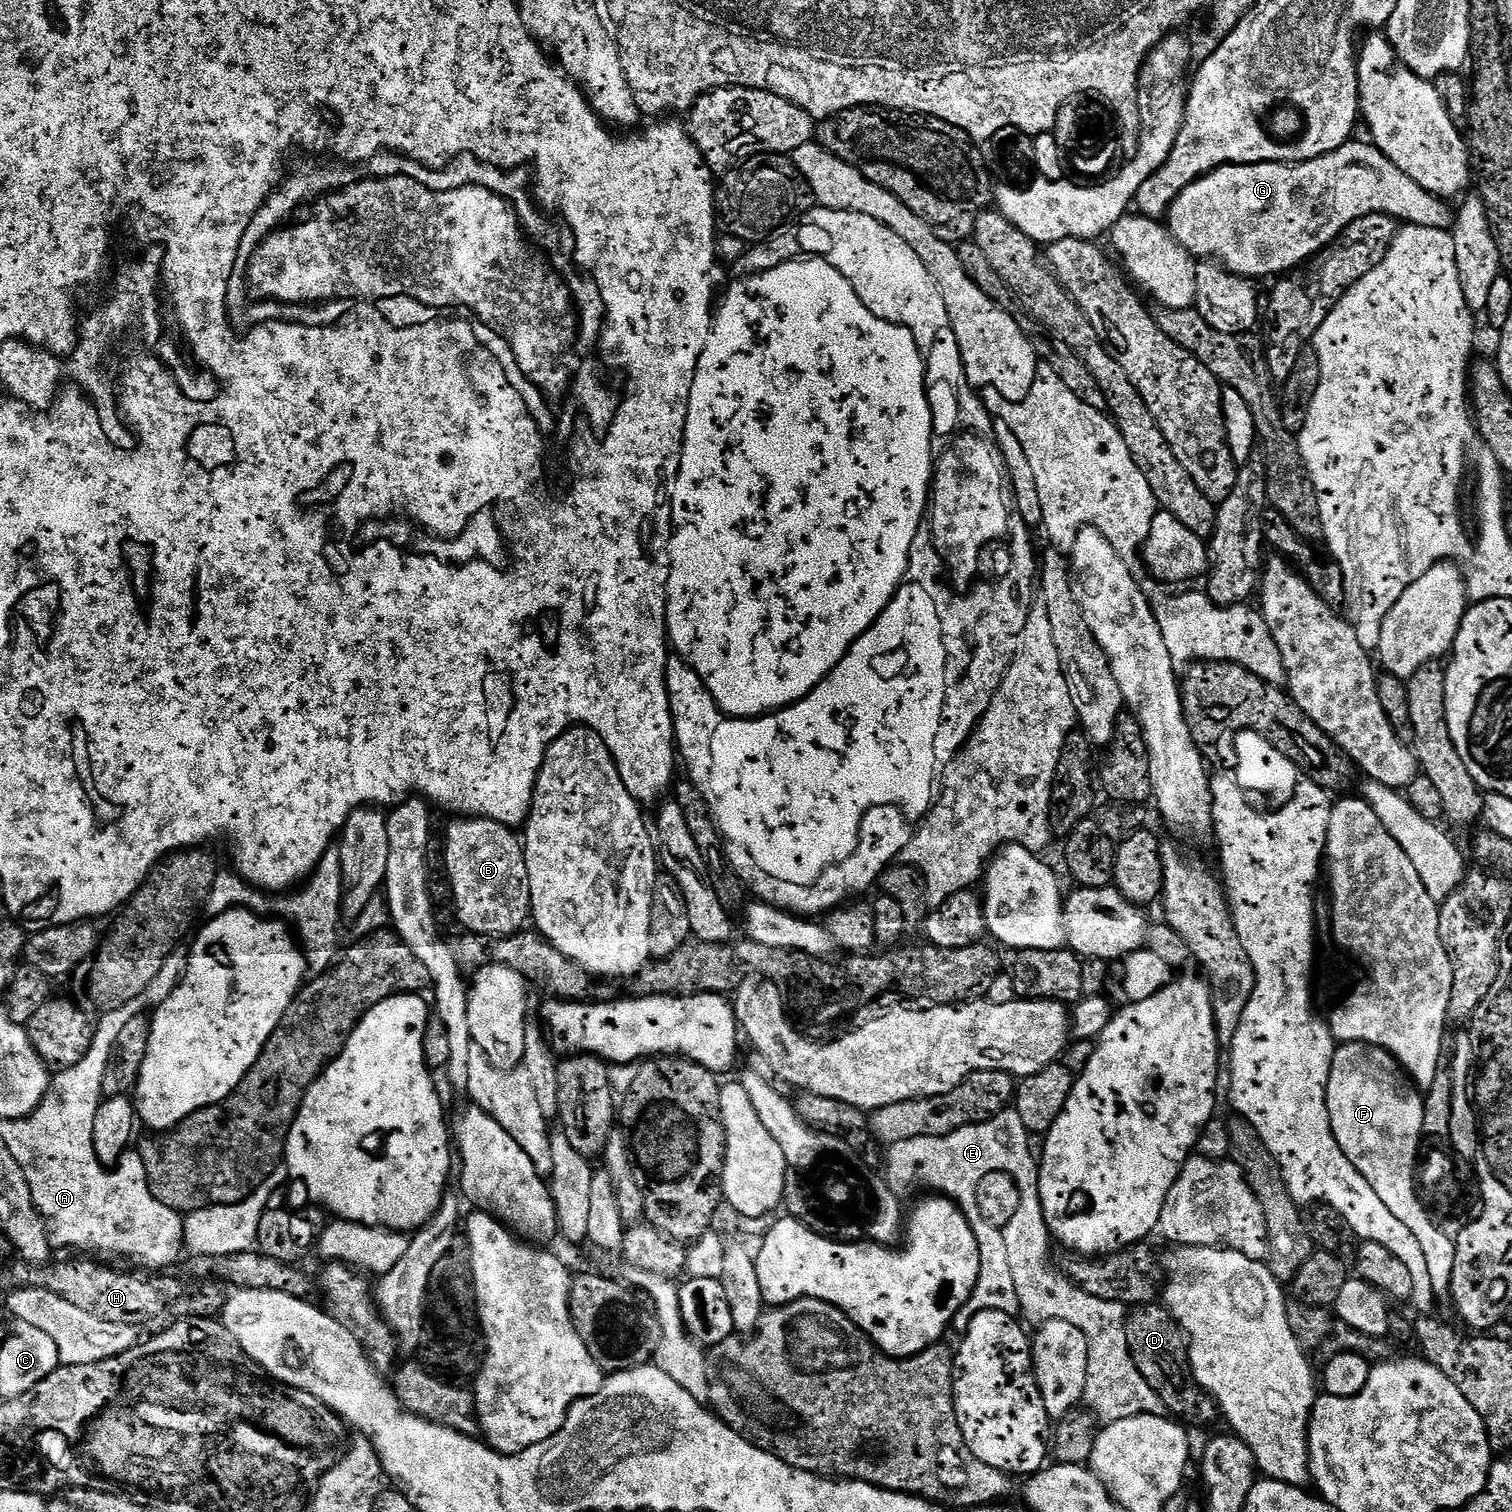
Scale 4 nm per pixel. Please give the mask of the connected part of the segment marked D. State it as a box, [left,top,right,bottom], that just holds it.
[1124,1302,1217,1426]

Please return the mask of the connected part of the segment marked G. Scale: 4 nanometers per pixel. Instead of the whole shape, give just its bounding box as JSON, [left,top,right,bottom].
[1166,142,1454,278]

